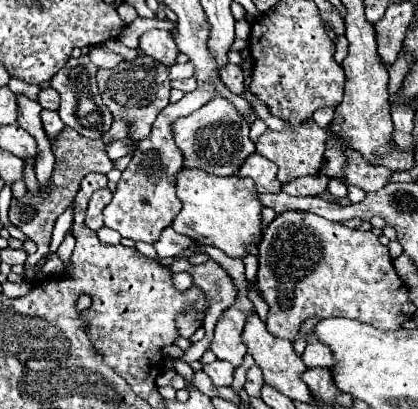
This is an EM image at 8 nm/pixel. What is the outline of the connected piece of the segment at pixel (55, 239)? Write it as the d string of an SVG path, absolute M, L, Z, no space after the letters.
M72 201L65 212L58 217L52 232L50 251L48 254L56 253L65 235L70 231L73 223L73 208L74 202Z

